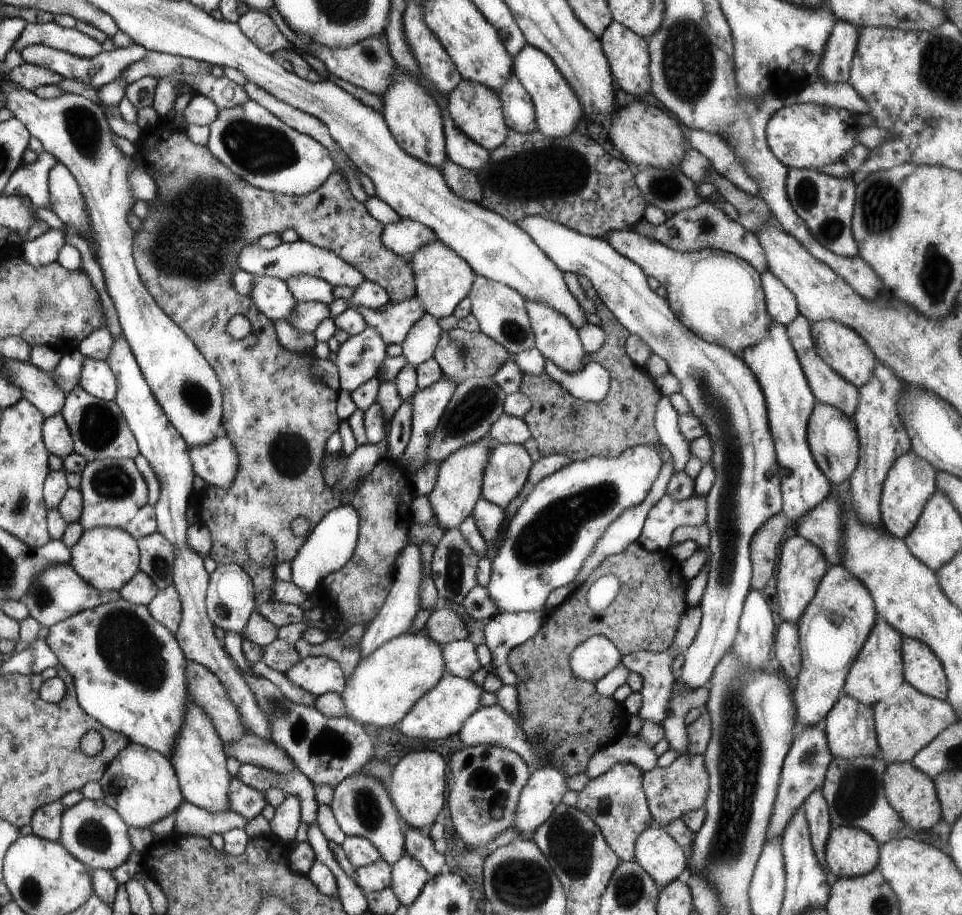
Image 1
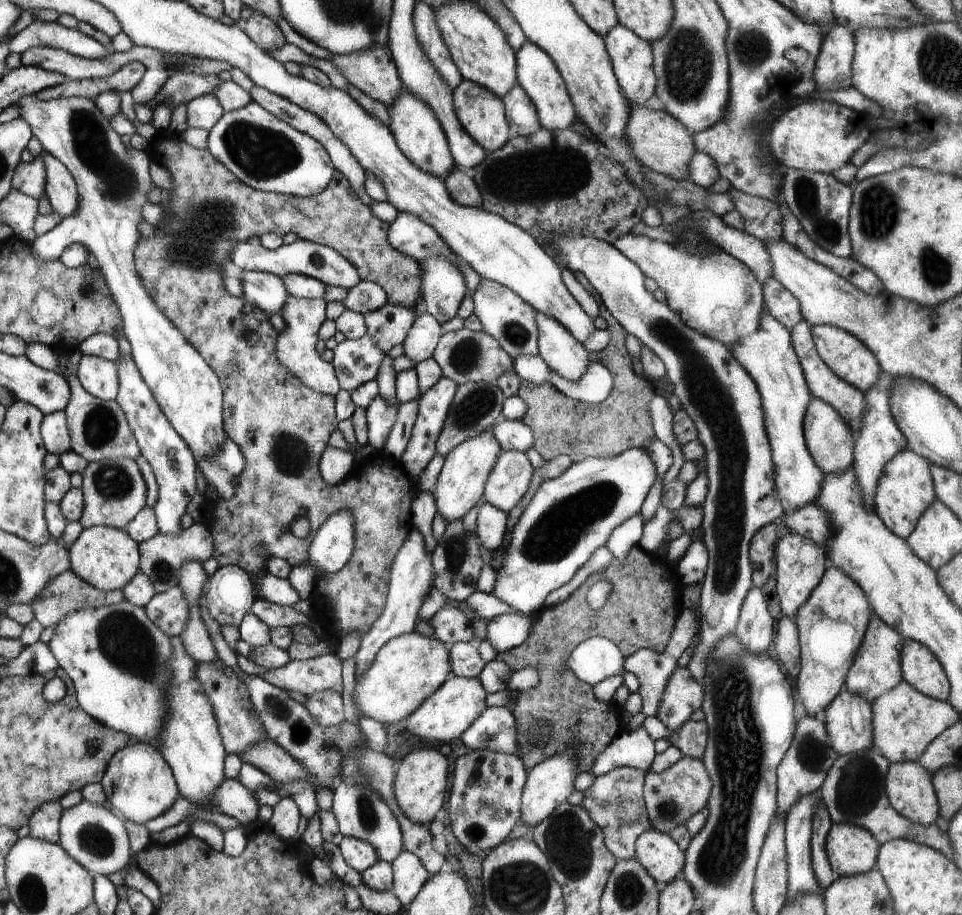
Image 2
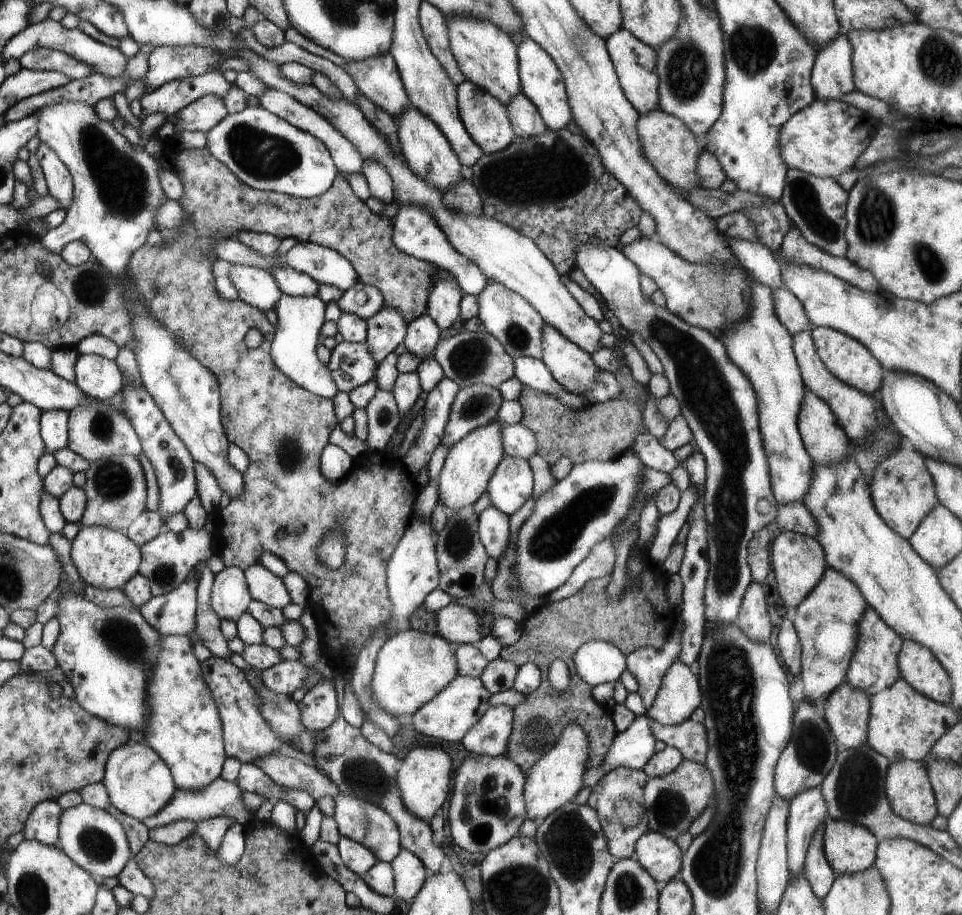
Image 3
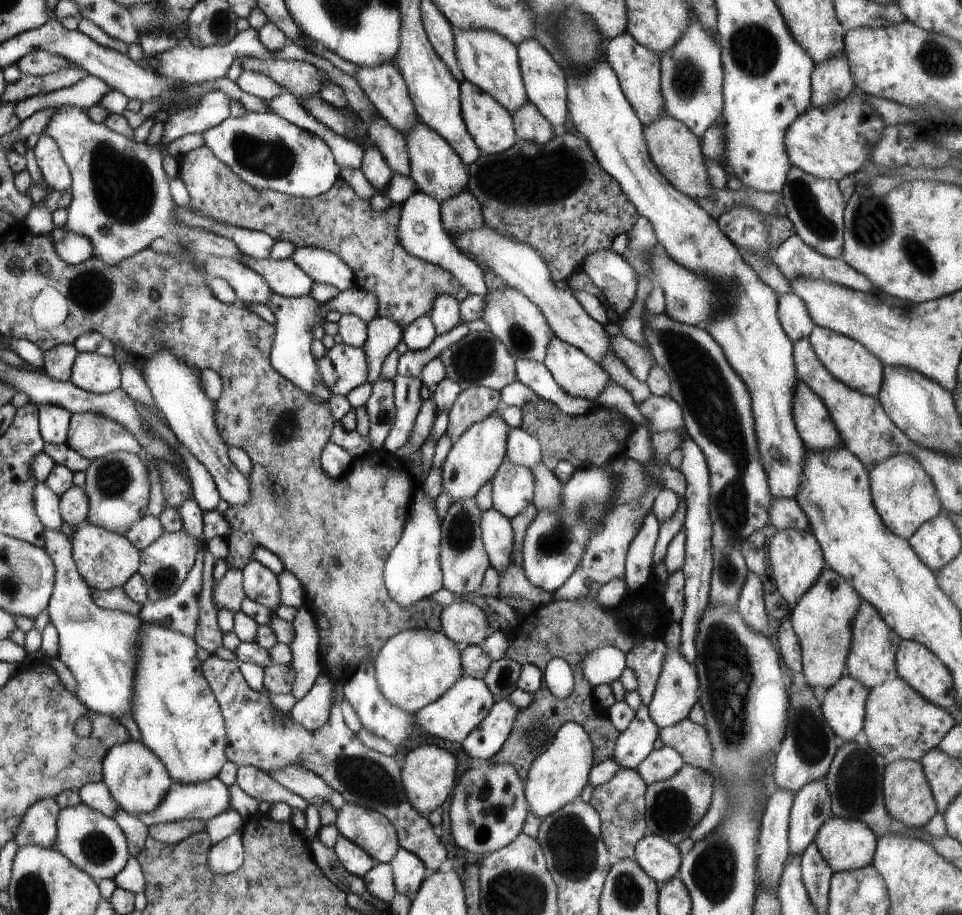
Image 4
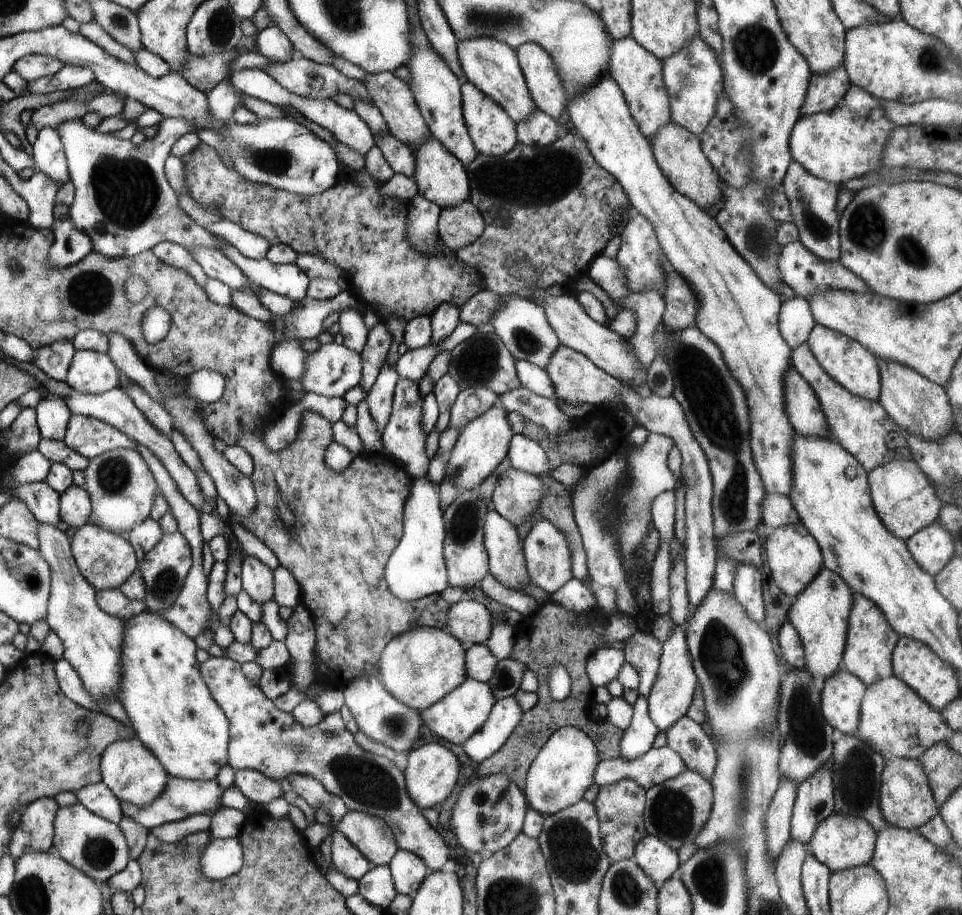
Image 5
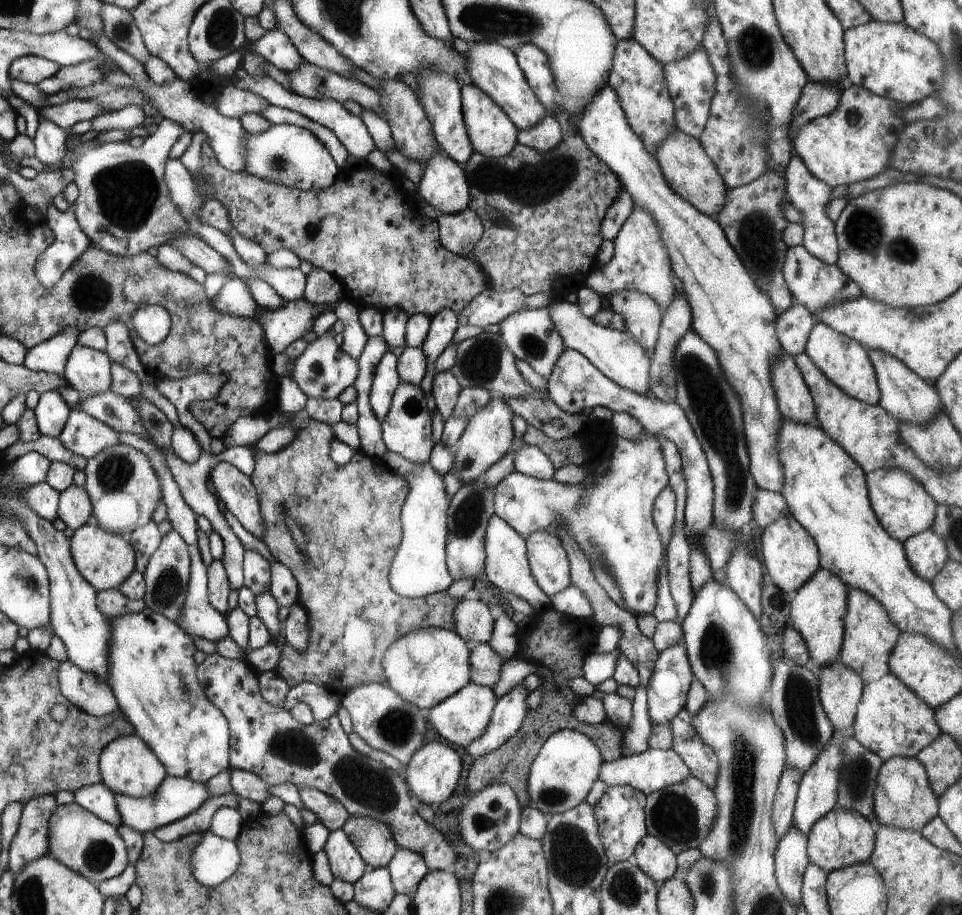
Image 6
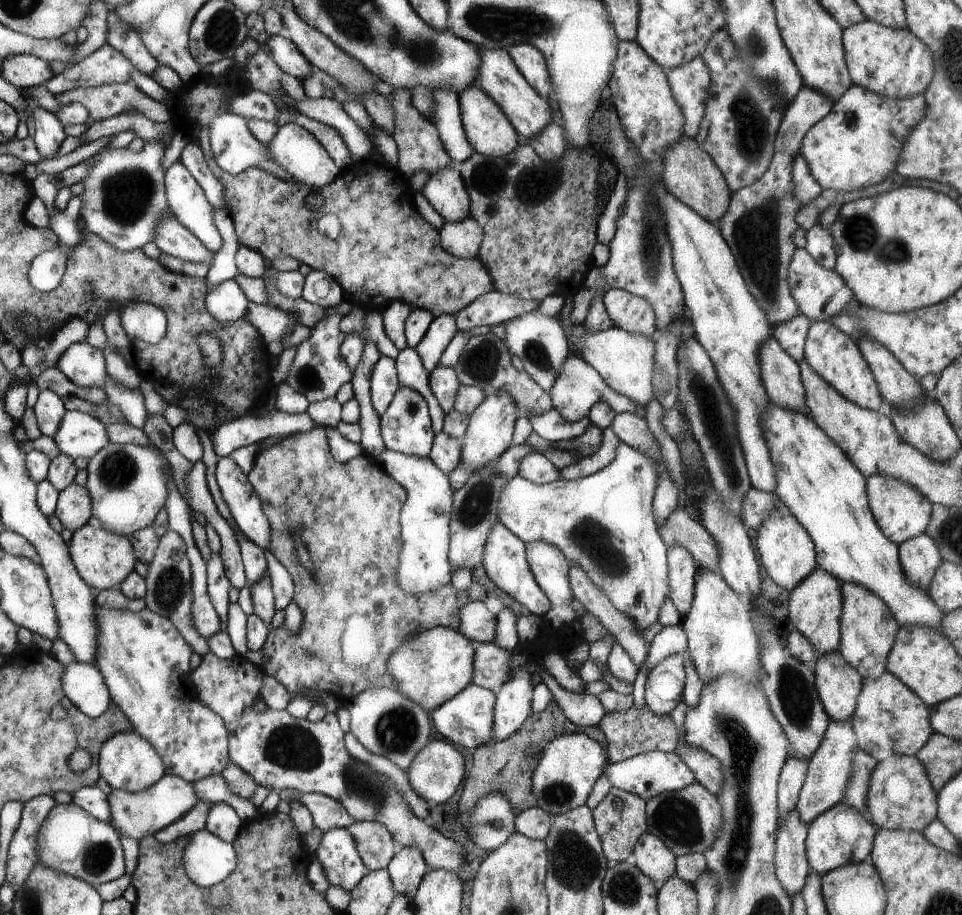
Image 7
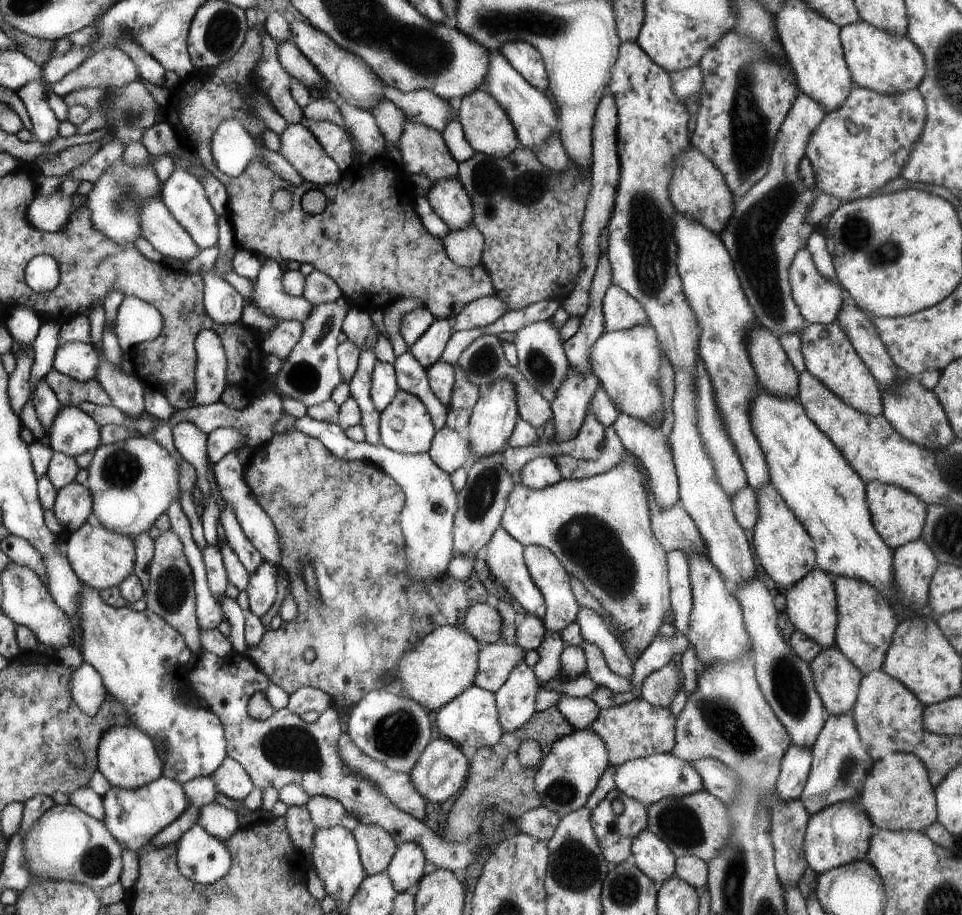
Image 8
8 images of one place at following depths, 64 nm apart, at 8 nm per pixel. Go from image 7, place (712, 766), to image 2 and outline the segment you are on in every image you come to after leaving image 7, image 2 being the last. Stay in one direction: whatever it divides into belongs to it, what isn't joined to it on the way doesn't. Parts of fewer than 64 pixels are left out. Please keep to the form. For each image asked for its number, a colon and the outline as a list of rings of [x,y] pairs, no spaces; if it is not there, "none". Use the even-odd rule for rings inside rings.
2: [[[649,716],[645,718],[643,722],[647,734],[657,742],[657,740],[665,740],[669,742],[671,746],[679,748],[683,756],[687,758],[695,758],[695,760],[703,760],[703,754],[705,754],[705,748],[707,748],[707,734],[709,734],[709,728],[705,724],[705,720],[701,722],[691,722],[687,720],[683,726],[679,726],[675,732],[669,730],[659,718],[655,716]]]
3: [[[655,720],[649,722],[651,732],[657,742],[665,742],[671,748],[677,748],[683,756],[683,760],[705,764],[705,756],[709,750],[707,744],[707,730],[703,724],[697,722],[681,722],[677,726],[663,726]]]
4: [[[689,718],[659,730],[659,738],[665,746],[675,748],[675,752],[681,754],[683,762],[701,768],[711,774],[713,770],[713,746],[709,742],[709,734],[705,726],[689,722]]]
5: [[[681,716],[665,730],[665,736],[667,746],[681,756],[687,770],[697,772],[711,782],[717,768],[717,752],[703,726],[695,724],[687,716]]]
6: [[[681,708],[671,718],[669,726],[673,734],[671,750],[675,750],[675,754],[681,756],[691,776],[695,776],[697,780],[701,780],[705,786],[713,790],[719,776],[719,760],[713,754],[713,748],[709,748],[707,744],[701,742],[701,738],[697,738],[691,726],[691,714],[687,714],[687,710]]]

